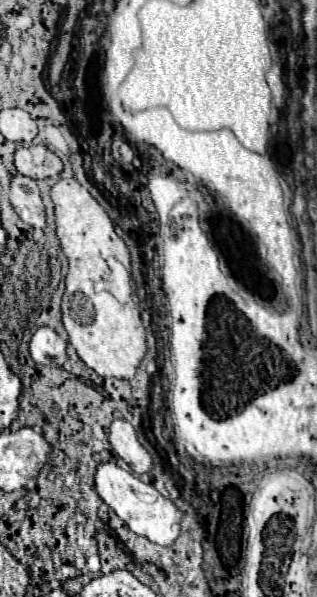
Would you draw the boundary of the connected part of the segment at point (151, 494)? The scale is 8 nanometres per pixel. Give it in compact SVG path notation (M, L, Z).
M106 462L98 466L96 492L128 524L132 532L148 538L150 542L160 544L160 546L172 546L174 540L180 536L180 520L182 520L180 508L170 498L162 496L154 486L144 484L140 478L120 468L118 464Z

